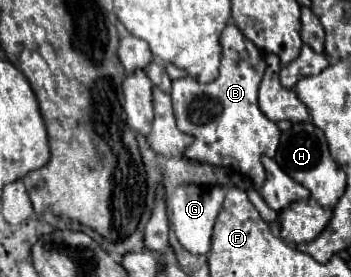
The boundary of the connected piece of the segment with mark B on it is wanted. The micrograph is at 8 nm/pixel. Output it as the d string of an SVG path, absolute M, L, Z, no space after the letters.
M228 23L222 31L220 45L224 49L224 57L216 81L206 85L194 81L192 77L172 81L170 97L176 125L182 133L194 137L194 143L184 151L184 157L214 167L230 167L250 179L254 189L260 189L266 179L260 159L262 155L274 157L280 141L280 129L260 111L256 97L266 61L262 51L256 49L252 41L246 41L240 29L232 23Z

